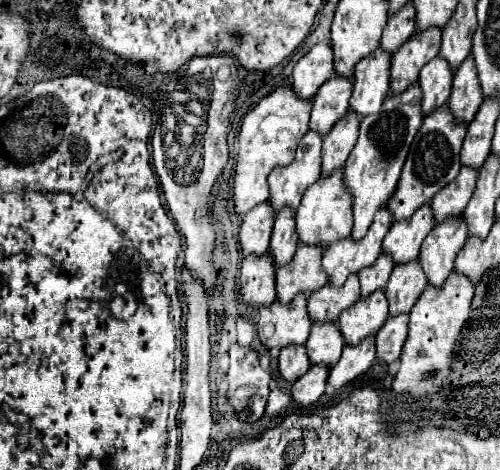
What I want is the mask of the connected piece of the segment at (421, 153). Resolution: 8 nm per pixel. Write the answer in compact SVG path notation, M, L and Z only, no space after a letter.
M448 105L444 109L436 109L436 113L424 117L420 131L416 133L408 159L404 163L402 175L400 175L400 187L392 195L392 201L388 201L388 211L396 221L410 219L422 205L430 203L430 199L444 189L450 181L456 179L460 171L460 147L466 135L466 125L452 125L452 113L448 113Z

